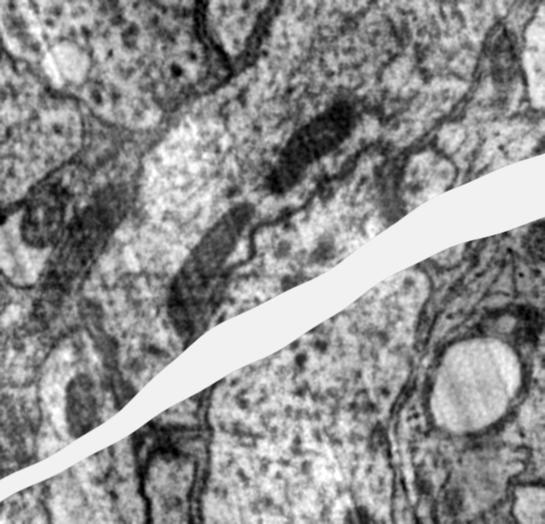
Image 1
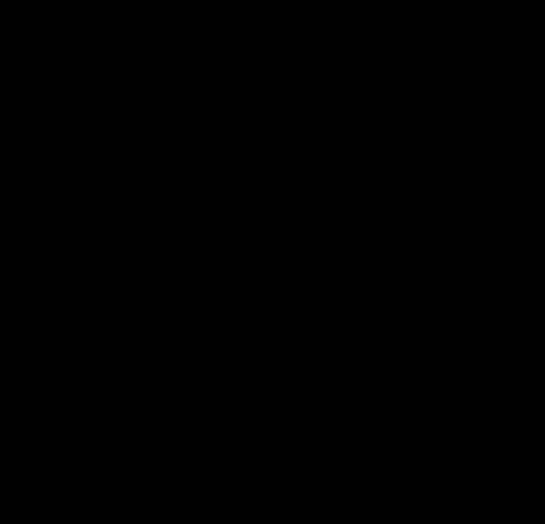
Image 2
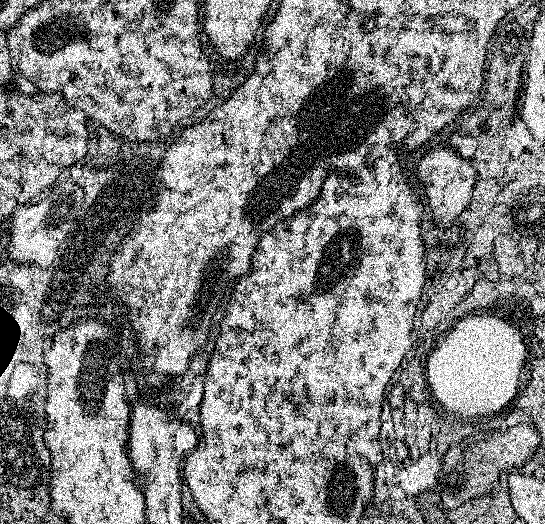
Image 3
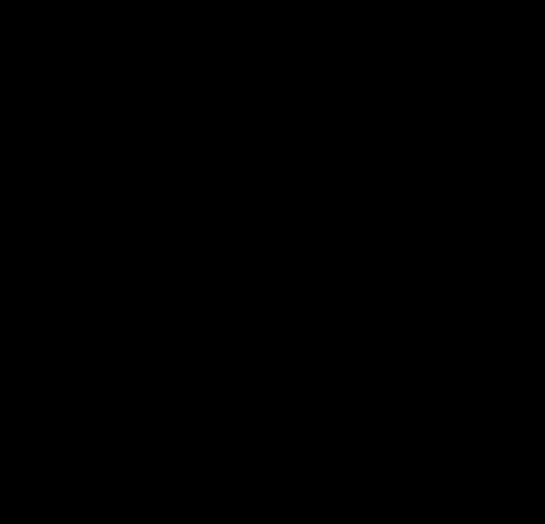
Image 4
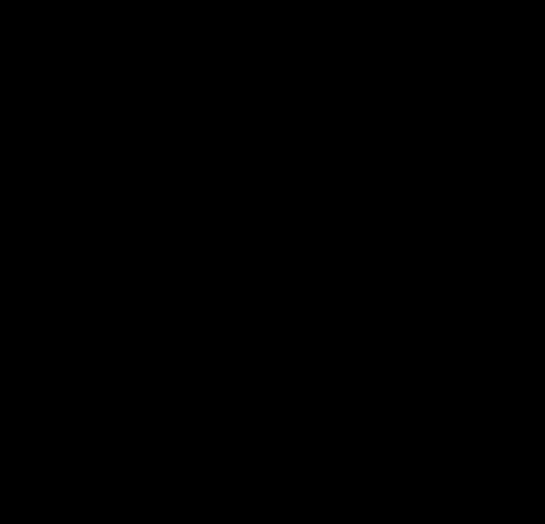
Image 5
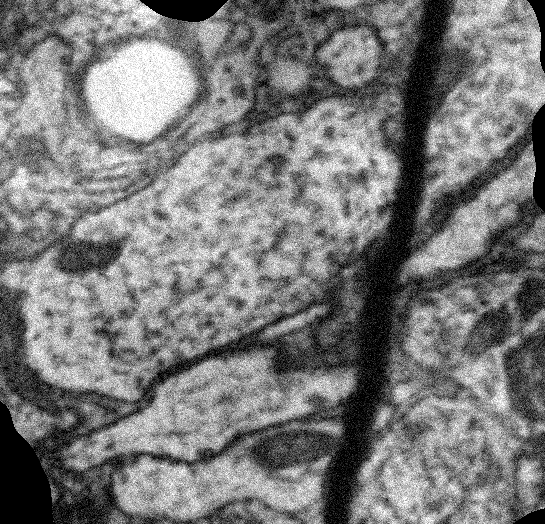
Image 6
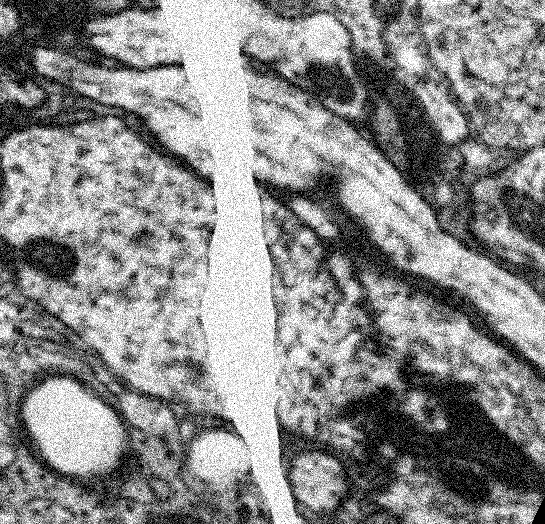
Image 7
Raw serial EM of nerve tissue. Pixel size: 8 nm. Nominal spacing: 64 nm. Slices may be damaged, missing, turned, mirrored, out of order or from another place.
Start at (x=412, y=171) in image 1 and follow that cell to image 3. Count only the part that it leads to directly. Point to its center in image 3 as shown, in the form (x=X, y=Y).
(x=447, y=180)

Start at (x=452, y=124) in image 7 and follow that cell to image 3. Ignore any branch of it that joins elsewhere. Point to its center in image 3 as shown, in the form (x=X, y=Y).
(x=36, y=232)

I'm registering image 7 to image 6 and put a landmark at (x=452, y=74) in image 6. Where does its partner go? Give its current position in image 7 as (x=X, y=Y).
(x=512, y=457)

